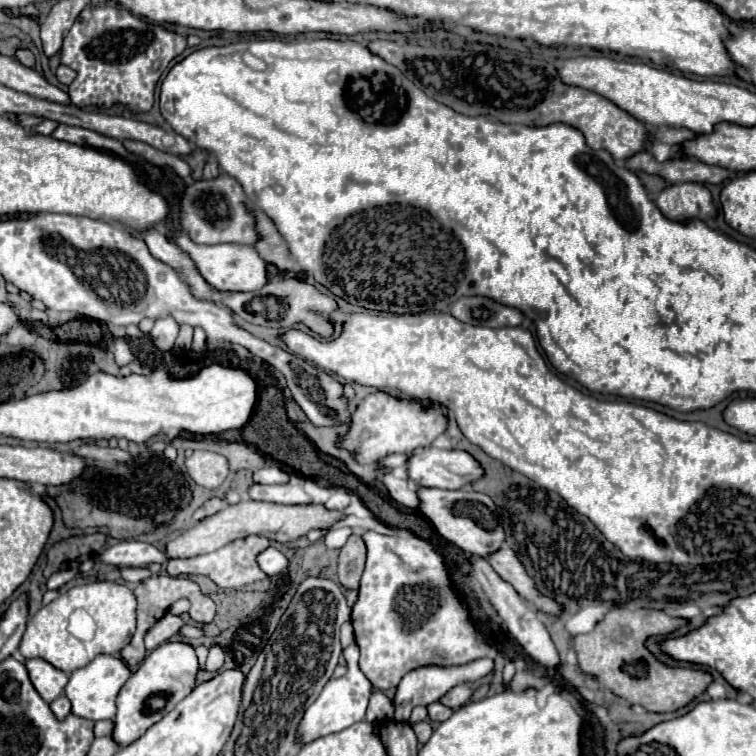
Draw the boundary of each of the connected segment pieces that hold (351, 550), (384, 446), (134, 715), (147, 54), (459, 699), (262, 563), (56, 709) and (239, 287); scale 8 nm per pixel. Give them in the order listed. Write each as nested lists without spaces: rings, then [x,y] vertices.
[[[351,534],[339,554],[339,582],[345,588],[349,590],[359,588],[359,580],[365,568],[365,558],[367,558],[367,546],[363,542],[363,536]]]
[[[387,392],[369,394],[361,406],[357,406],[349,434],[343,442],[347,450],[357,452],[359,462],[373,462],[385,458],[393,452],[413,452],[417,448],[427,448],[433,440],[447,430],[449,418],[443,414],[443,408],[433,402],[423,402],[415,398],[395,398]]]
[[[165,642],[157,646],[119,692],[113,738],[121,746],[127,746],[133,740],[137,740],[149,726],[159,722],[195,688],[197,672],[199,672],[199,660],[195,654],[195,646],[187,642]]]
[[[105,6],[85,8],[75,20],[73,28],[69,30],[61,48],[61,64],[77,72],[77,78],[73,80],[69,90],[71,94],[79,94],[79,98],[71,98],[71,102],[79,108],[97,106],[97,110],[109,110],[115,104],[123,104],[125,108],[137,114],[149,112],[155,104],[157,82],[169,70],[171,60],[183,54],[185,48],[187,48],[185,36],[171,32],[157,22],[151,20],[145,22],[143,18],[129,18],[129,14],[111,14],[111,10],[105,10]]]
[[[459,684],[459,686],[455,686],[451,692],[447,692],[439,702],[445,704],[445,706],[449,706],[449,708],[453,708],[453,710],[457,710],[459,706],[467,704],[467,702],[471,700],[471,696],[473,696],[471,686],[467,686],[467,684]]]
[[[269,546],[267,550],[259,552],[257,564],[259,564],[259,568],[261,568],[265,574],[269,574],[269,576],[273,576],[273,574],[283,574],[283,572],[287,570],[287,558],[285,558],[285,556],[279,552],[279,548],[275,548],[275,546]]]
[[[61,694],[59,698],[55,698],[49,706],[51,706],[51,710],[53,710],[53,714],[57,718],[65,718],[71,712],[71,704],[69,704],[69,700],[67,700],[65,694]]]
[[[183,230],[173,232],[175,242],[181,246],[181,250],[185,250],[197,270],[201,272],[201,276],[217,290],[223,292],[253,292],[259,290],[265,282],[267,282],[267,272],[265,272],[265,260],[259,256],[259,252],[251,246],[243,246],[243,244],[209,244],[209,246],[201,246],[195,244]]]

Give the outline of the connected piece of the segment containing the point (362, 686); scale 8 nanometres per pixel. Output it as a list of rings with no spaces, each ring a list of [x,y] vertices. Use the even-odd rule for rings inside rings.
[[[357,664],[349,666],[345,676],[325,684],[319,698],[305,712],[305,716],[301,720],[301,730],[299,730],[301,742],[307,744],[307,742],[311,742],[315,738],[321,738],[321,736],[333,734],[333,732],[341,732],[341,730],[353,726],[355,722],[361,722],[365,718],[371,692],[373,692],[373,686],[371,686],[369,678],[359,670],[359,666]]]

